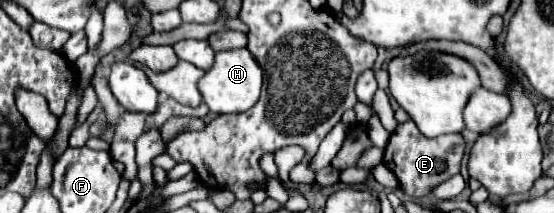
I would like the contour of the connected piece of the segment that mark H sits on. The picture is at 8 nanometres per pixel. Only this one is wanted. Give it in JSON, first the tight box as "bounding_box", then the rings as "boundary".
{"bounding_box":[198,49,262,113],"boundary":[[[236,49],[236,51],[220,51],[216,53],[214,65],[204,73],[204,77],[198,81],[198,89],[204,97],[204,103],[210,107],[212,113],[244,113],[252,109],[260,97],[262,89],[262,69],[256,63],[254,55],[248,49]]]}

